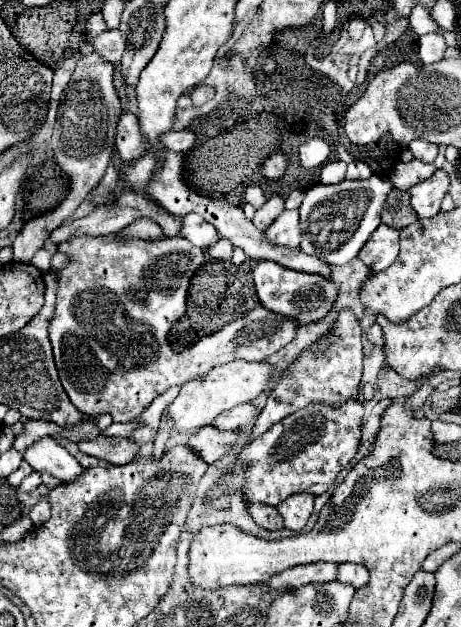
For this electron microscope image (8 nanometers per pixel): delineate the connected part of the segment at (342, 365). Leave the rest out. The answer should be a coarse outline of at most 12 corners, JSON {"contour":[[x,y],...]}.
{"contour":[[339,312],[329,356],[301,356],[269,392],[251,438],[309,404],[357,400],[359,320]]}

